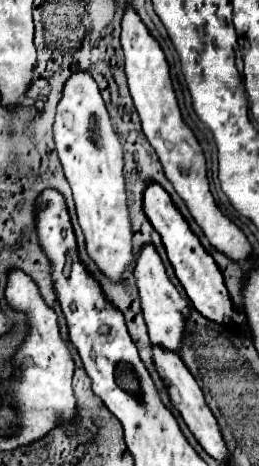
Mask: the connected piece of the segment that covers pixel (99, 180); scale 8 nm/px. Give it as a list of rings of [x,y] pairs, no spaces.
[[[75,71],[65,81],[63,95],[57,103],[53,133],[65,177],[73,189],[87,253],[107,277],[123,279],[123,271],[133,263],[135,255],[131,253],[131,223],[127,215],[121,143],[91,73]]]

